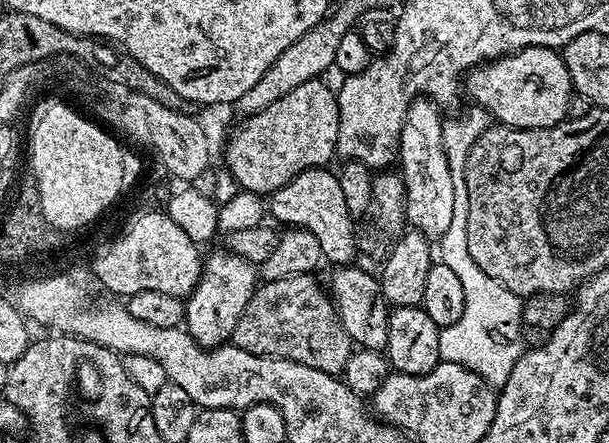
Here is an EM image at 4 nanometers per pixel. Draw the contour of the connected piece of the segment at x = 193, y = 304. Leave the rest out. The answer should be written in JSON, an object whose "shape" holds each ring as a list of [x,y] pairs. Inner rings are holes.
{"shape":[[[236,253],[206,254],[203,262],[203,276],[195,284],[195,290],[185,301],[185,328],[187,334],[195,340],[202,349],[215,349],[231,341],[233,331],[237,327],[237,319],[241,319],[241,311],[255,294],[257,280],[256,266],[239,257]]]}

